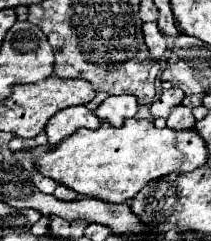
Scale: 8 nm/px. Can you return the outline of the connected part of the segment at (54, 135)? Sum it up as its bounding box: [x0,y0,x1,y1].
[46,106,100,146]

